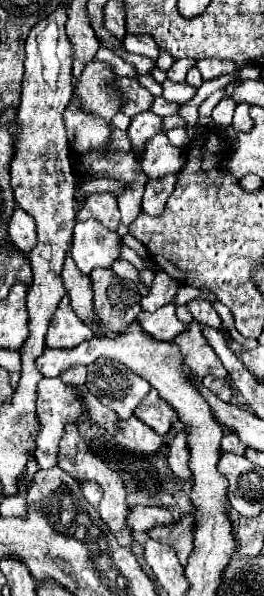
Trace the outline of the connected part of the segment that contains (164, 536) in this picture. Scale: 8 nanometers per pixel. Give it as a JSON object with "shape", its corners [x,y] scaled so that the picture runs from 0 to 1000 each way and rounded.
{"shape":[[[735,862],[689,866],[674,876],[636,879],[636,883],[598,883],[561,893],[568,903],[591,906],[629,906],[667,919],[667,930],[689,946],[712,946],[712,936],[735,923]]]}

